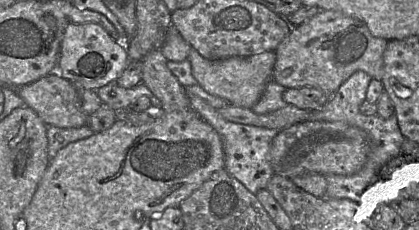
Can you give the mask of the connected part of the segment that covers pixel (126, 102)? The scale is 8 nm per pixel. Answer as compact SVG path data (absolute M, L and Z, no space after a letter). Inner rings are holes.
M110 83L94 91L104 103L114 110L128 108L140 97L146 96L152 100L154 105L152 115L157 116L164 112L159 105L159 100L144 83L129 89L120 87L116 83Z

